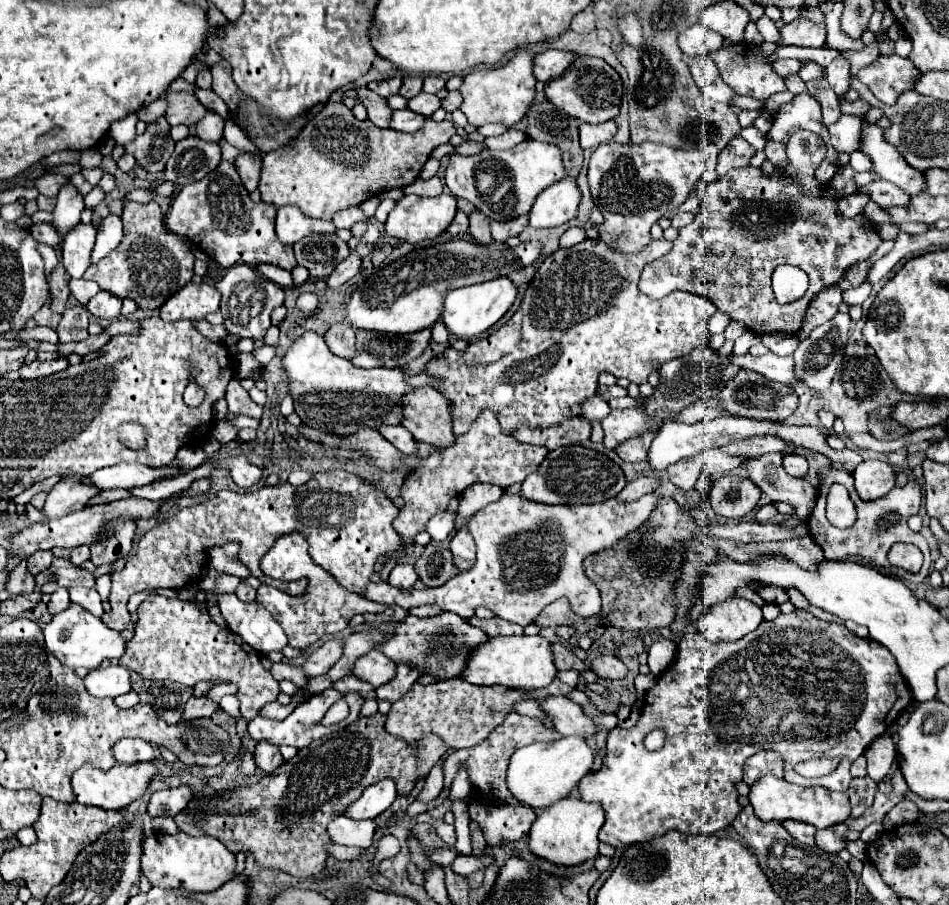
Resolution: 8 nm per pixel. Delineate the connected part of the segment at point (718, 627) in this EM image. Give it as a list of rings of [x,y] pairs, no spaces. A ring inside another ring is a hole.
[[[731,598],[707,608],[697,622],[697,630],[713,644],[735,642],[753,632],[763,622],[761,608],[743,598]]]

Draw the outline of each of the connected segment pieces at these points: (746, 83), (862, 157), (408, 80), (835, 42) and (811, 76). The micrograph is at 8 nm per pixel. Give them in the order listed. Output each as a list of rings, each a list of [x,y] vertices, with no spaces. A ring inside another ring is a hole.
[[[739,42],[739,44],[733,44],[733,46],[727,46],[727,48],[721,48],[721,50],[713,52],[711,58],[717,64],[721,78],[741,96],[751,96],[755,100],[765,102],[769,96],[787,90],[785,82],[783,82],[783,76],[779,76],[773,70],[773,64],[767,60],[767,56],[763,54],[763,50],[759,46],[753,48],[753,44]]]
[[[857,150],[857,152],[851,154],[849,164],[853,166],[855,172],[865,172],[865,170],[871,170],[871,164],[873,164],[873,162],[869,162],[867,154],[861,154],[861,150]]]
[[[405,76],[399,94],[409,100],[409,98],[413,98],[413,96],[417,96],[421,92],[421,86],[423,86],[423,78],[421,76]]]
[[[833,10],[829,14],[825,14],[825,24],[827,24],[827,42],[823,44],[823,48],[833,48],[833,50],[855,50],[855,48],[863,48],[861,40],[851,40],[847,34],[841,32],[839,28],[839,14],[841,10]]]
[[[809,62],[809,64],[805,64],[803,68],[801,68],[801,72],[799,72],[799,76],[807,82],[807,80],[815,80],[815,78],[821,78],[823,74],[821,74],[821,66],[817,64],[817,62]]]

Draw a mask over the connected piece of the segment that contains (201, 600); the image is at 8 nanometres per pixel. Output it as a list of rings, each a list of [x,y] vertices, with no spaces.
[[[199,590],[197,600],[179,600],[151,594],[137,608],[135,636],[127,644],[125,654],[119,658],[121,666],[135,670],[149,680],[173,680],[183,686],[195,686],[197,682],[225,682],[237,686],[237,700],[241,704],[241,716],[249,722],[261,706],[275,702],[279,696],[279,682],[271,672],[263,668],[261,654],[257,654],[239,634],[217,626],[205,606],[205,592]]]

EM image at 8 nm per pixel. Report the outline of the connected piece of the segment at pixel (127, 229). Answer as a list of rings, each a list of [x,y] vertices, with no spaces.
[[[127,200],[121,218],[123,218],[121,244],[113,252],[109,252],[105,258],[101,258],[97,264],[91,264],[87,268],[87,272],[83,274],[83,278],[95,280],[101,290],[105,290],[109,294],[117,294],[117,298],[121,298],[121,300],[131,298],[141,310],[159,310],[171,298],[171,294],[175,294],[177,290],[181,290],[183,286],[187,286],[191,282],[195,256],[193,256],[191,248],[177,234],[173,234],[165,228],[163,214],[161,214],[161,208],[157,202],[139,204],[139,202]]]

